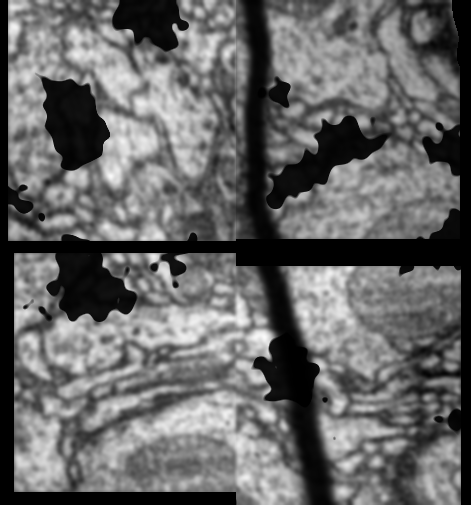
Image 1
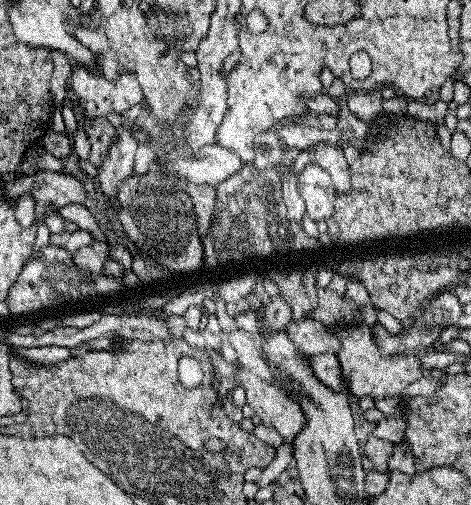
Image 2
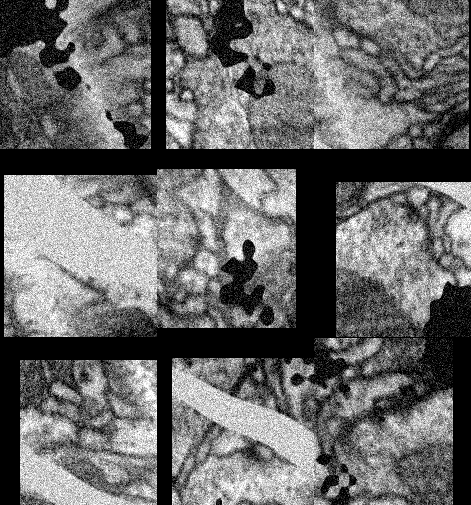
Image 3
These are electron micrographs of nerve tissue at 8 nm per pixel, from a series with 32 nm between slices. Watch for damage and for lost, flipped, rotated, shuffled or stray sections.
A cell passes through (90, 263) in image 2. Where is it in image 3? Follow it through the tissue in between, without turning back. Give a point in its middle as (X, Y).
(227, 442)

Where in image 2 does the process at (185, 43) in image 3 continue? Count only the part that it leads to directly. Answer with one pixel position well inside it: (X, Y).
(331, 158)

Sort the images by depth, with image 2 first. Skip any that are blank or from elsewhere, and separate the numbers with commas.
2, 1, 3

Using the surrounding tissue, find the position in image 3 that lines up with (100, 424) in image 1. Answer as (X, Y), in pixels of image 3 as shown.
(355, 412)

